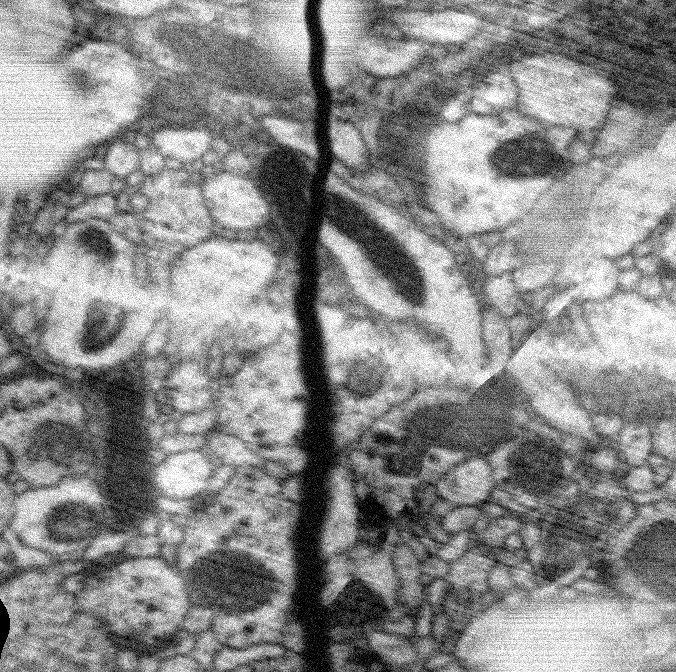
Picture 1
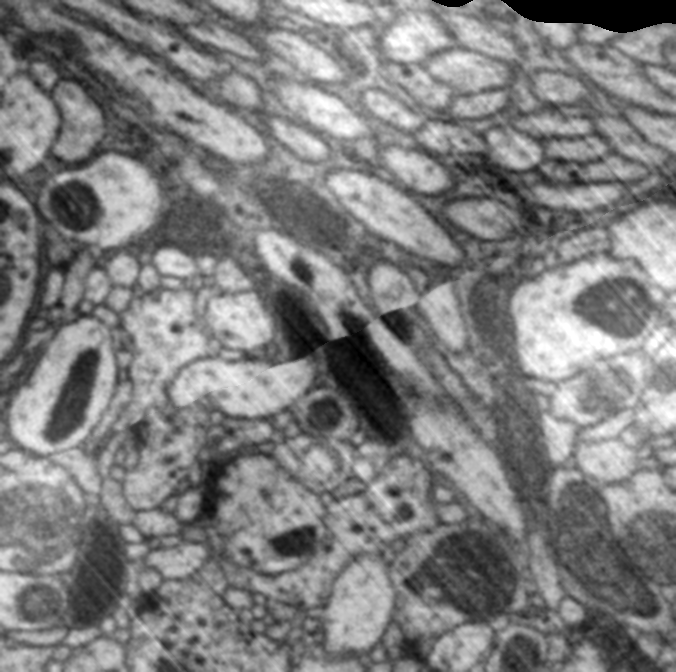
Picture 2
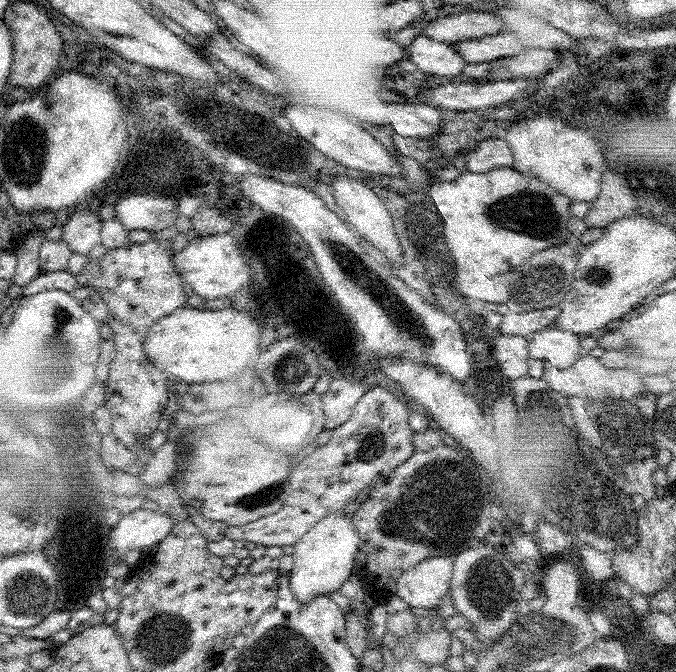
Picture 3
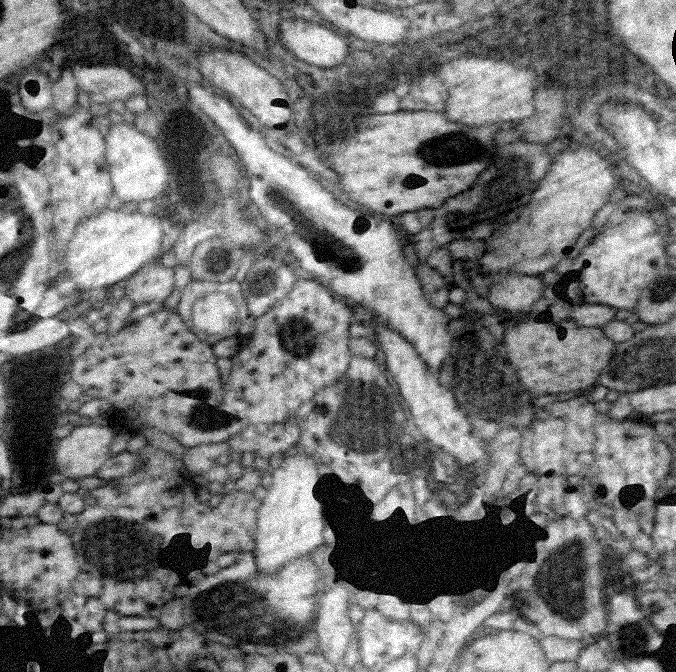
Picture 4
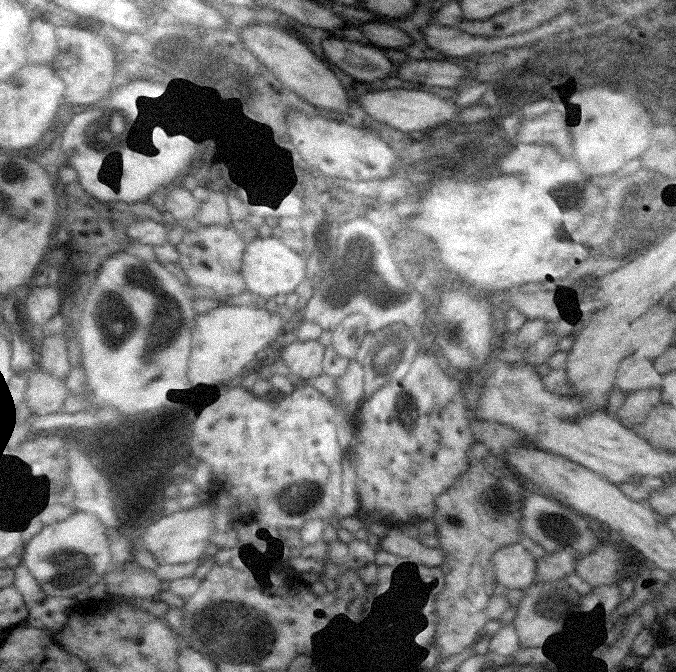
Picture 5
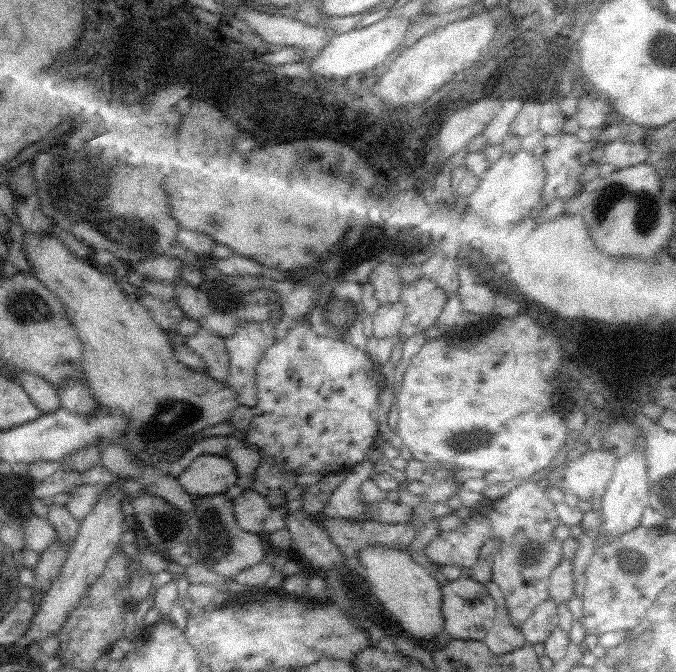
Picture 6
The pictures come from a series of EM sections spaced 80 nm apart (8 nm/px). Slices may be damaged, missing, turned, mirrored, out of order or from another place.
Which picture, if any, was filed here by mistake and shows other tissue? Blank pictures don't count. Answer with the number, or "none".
none

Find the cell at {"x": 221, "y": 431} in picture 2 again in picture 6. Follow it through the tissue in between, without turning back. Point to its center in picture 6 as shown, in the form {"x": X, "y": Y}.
{"x": 424, "y": 306}

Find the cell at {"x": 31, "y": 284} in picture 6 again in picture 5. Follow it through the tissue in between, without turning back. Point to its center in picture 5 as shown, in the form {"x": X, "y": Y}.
{"x": 648, "y": 337}

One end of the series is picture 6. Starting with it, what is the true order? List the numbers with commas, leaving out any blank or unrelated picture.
6, 5, 4, 1, 3, 2

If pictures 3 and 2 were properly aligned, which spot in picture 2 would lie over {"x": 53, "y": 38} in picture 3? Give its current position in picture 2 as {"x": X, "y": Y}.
{"x": 94, "y": 119}

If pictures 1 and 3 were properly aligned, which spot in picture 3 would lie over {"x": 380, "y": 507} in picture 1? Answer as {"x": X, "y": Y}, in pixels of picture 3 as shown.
{"x": 368, "y": 568}

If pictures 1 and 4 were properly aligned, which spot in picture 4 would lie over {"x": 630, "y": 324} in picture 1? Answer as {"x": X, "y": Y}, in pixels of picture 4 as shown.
{"x": 540, "y": 336}

